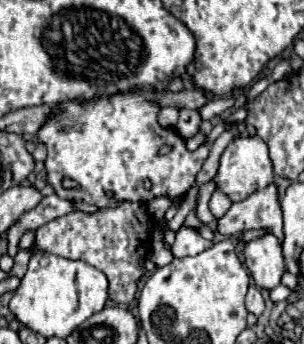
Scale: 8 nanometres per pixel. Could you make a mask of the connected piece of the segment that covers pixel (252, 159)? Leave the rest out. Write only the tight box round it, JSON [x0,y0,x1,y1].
[213,135,275,203]

